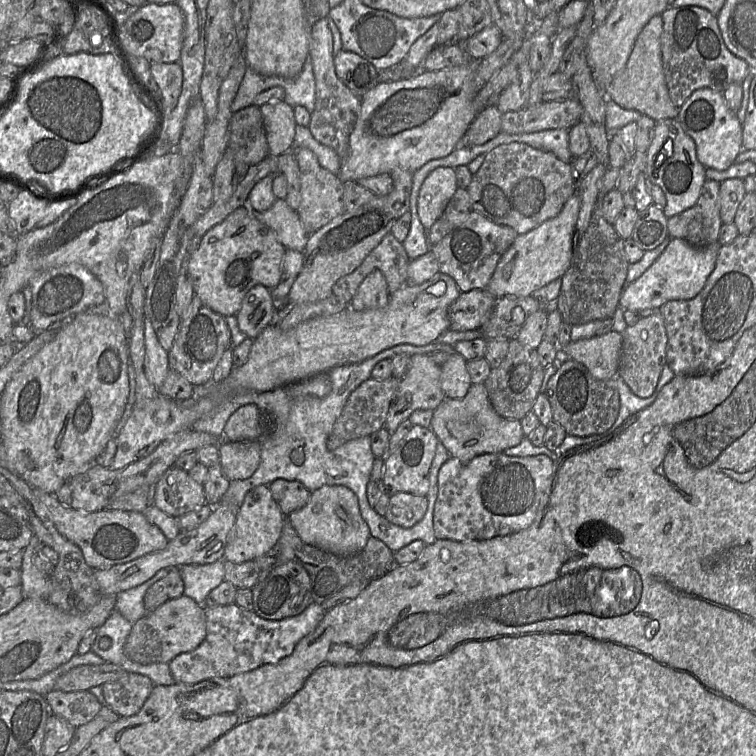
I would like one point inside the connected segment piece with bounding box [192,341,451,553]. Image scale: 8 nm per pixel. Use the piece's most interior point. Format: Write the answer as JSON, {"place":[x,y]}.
{"place":[295,448]}

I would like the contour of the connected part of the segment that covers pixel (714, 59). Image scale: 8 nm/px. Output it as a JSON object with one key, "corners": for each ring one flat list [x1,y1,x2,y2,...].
{"corners":[[669,6,662,14,662,62,669,96,681,108,699,88,711,88,723,93,734,83,742,83,751,71,748,63,734,55,722,37,717,16,699,6]]}

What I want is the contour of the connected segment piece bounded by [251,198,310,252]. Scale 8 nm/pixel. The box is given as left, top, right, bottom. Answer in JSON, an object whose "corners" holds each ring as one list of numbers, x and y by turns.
{"corners":[[276,199,266,211,251,208,254,216,286,247,304,252,310,234,304,228,296,210,285,199]]}

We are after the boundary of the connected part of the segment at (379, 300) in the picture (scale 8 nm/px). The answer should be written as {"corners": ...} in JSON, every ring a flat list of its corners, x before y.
{"corners":[[374,270,360,284,349,306,356,311,380,309,387,306,389,291,382,271]]}

